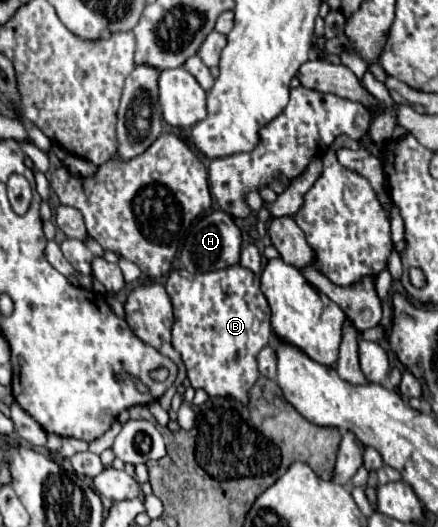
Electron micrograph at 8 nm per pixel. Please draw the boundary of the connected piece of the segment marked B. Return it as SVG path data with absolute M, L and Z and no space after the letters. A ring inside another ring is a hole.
M240 267L208 273L172 271L166 279L166 293L174 307L172 345L182 355L190 385L210 395L248 401L248 389L260 377L256 355L270 341L270 307L260 291L260 279Z

